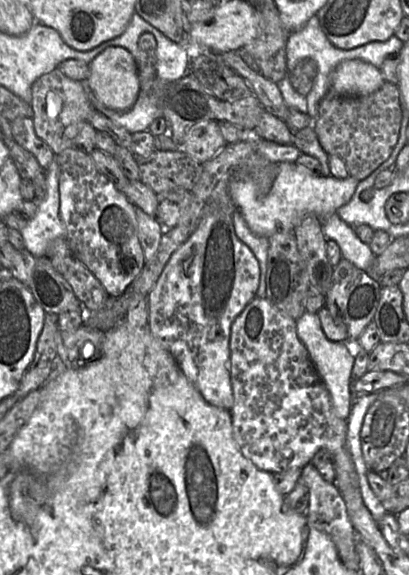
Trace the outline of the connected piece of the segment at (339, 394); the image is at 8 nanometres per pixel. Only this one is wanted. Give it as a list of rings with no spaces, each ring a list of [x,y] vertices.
[[[306,312],[297,320],[296,328],[299,340],[306,348],[312,364],[328,389],[336,415],[348,420],[352,407],[351,383],[355,351],[347,342],[329,340],[323,332],[317,313]]]

